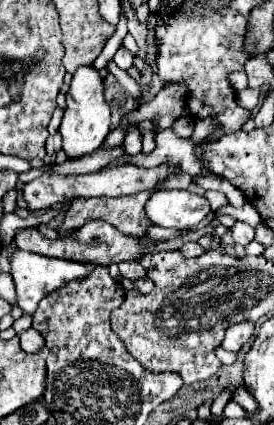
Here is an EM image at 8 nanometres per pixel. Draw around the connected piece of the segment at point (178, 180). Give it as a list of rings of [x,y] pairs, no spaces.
[[[189,174],[169,176],[169,180],[161,180],[161,184],[157,184],[157,188],[155,188],[153,192],[157,192],[157,190],[163,190],[163,188],[177,188],[177,190],[187,190],[187,188],[189,188],[189,184],[191,184],[191,176],[189,176]]]

